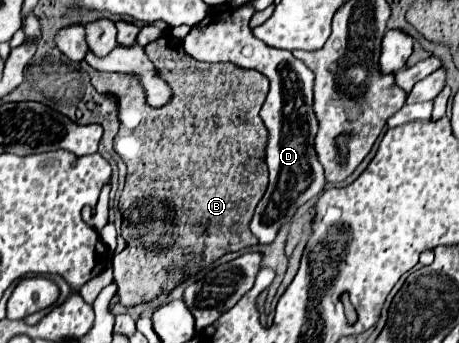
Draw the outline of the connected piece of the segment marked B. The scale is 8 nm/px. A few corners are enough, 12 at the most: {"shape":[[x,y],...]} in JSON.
{"shape":[[145,47],[173,91],[117,101],[125,307],[229,251],[267,189],[269,81]]}

